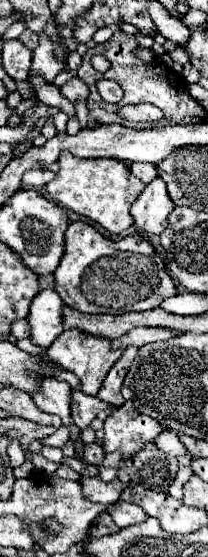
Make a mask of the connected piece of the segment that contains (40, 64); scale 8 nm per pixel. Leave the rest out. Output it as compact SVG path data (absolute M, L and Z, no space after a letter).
M41 34L39 38L39 46L33 50L33 62L31 62L31 76L35 74L41 74L45 80L53 82L53 78L65 70L65 64L59 62L55 56L53 56L53 42Z

